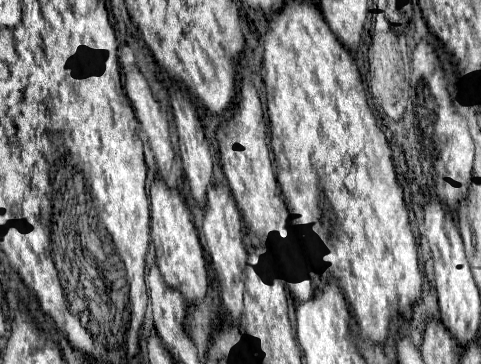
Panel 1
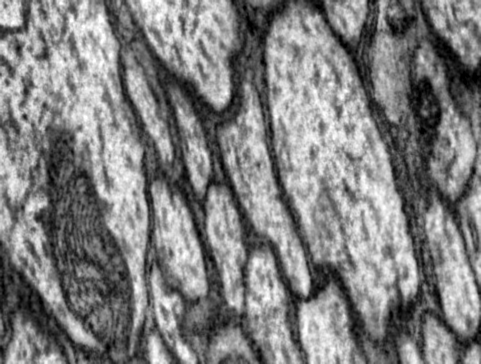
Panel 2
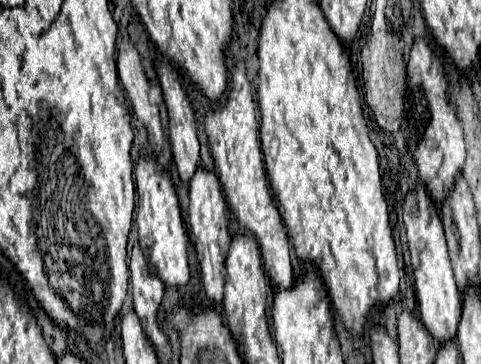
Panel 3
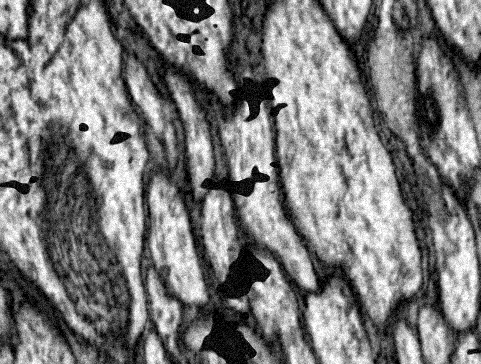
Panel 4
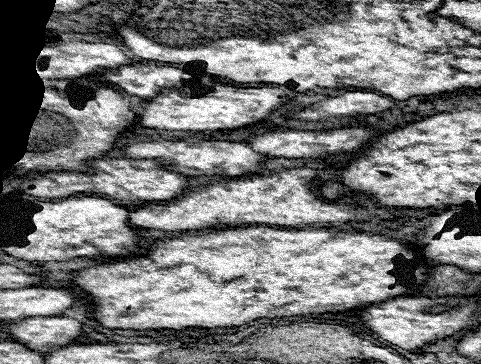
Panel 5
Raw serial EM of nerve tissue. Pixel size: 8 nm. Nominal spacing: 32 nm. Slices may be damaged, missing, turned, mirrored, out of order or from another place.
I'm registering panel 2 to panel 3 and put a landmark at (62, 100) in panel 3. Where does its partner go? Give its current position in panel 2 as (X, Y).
(72, 121)

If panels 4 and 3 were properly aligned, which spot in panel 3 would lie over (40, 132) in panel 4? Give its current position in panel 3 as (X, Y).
(29, 110)

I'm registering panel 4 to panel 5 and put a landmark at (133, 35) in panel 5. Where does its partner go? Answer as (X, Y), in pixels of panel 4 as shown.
(131, 331)

